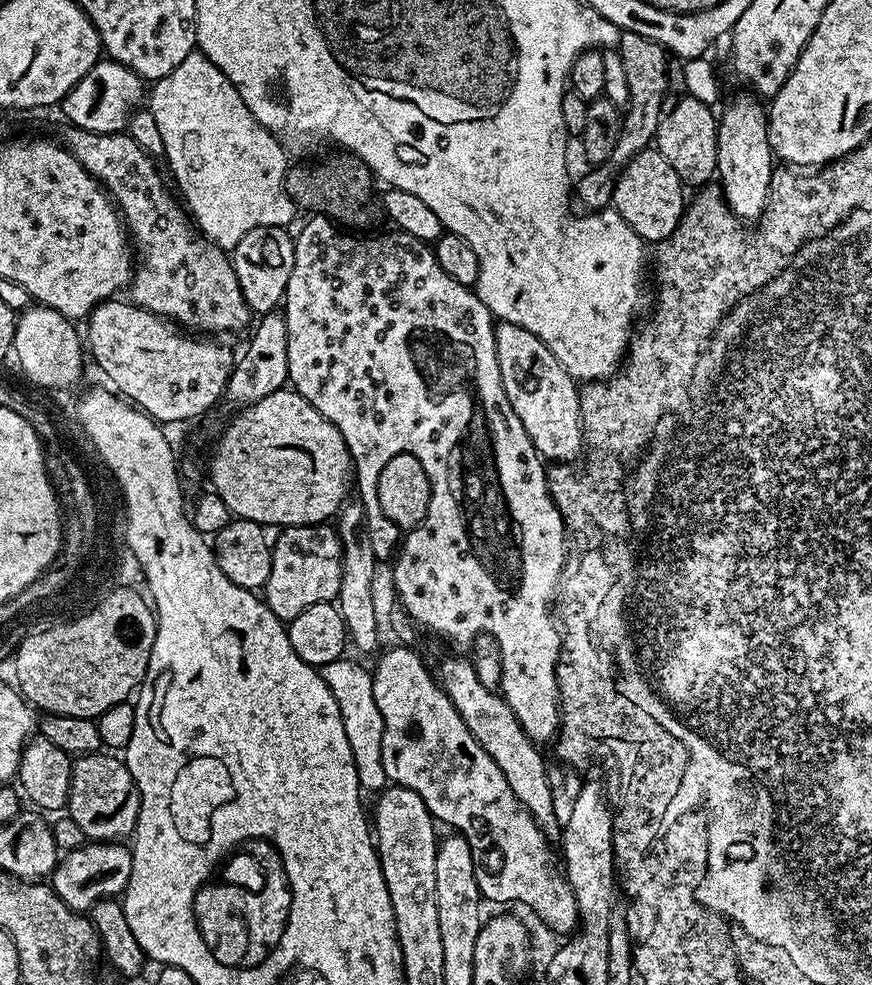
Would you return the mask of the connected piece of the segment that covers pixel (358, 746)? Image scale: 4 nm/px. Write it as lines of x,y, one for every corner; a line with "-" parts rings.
341,658
323,665
319,674
330,686
330,694
334,694
334,702
338,702
338,710
342,714
342,726
346,726
346,742
350,742
350,754
354,754
354,766
358,770
361,789
379,793
389,783
386,770
382,766
382,734
384,723
382,713
374,702
374,686
372,672
362,665
355,664
349,658

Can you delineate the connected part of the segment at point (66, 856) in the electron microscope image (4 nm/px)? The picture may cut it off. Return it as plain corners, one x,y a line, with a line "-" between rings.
84,842
73,852
65,851
50,877
52,889
75,912
87,913
100,900
116,898
130,882
132,850
124,842

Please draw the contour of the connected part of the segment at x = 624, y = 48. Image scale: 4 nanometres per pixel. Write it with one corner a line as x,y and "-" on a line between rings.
621,31
620,34
620,42
618,45
618,51
620,53
620,57
622,58
622,67
626,69
626,83
628,85
628,89
630,89
630,98
628,99
628,107
623,109
622,112
622,130
618,134
618,146
614,146
614,154
610,154
610,158
608,159
608,163
606,164
598,164
592,167
589,167
587,170
588,173
585,174
584,177
581,178
580,181
575,181
574,184
574,200
577,205
581,204
583,211
585,213
589,212
599,212
601,210
607,209
612,202
612,195
614,194
614,186
616,185
616,179
620,177
620,170
624,168
631,160
635,158
638,154
642,154
643,152
649,151
653,147
654,141
656,139
656,131
658,130
658,126
660,125
660,117
664,115
666,111
666,103
664,104
664,95
668,92
668,60
670,61
669,53
661,46
658,42
654,42
650,38
646,38
642,34
634,34
633,32
625,32

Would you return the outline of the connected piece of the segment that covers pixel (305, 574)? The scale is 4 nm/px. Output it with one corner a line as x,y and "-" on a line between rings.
327,523
288,526
272,544
270,578
262,589
262,599
279,620
298,618
302,610
339,597
344,573
344,546
335,527

